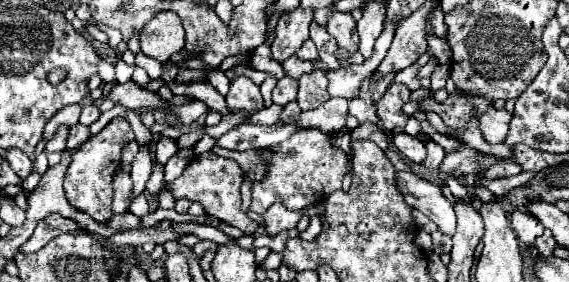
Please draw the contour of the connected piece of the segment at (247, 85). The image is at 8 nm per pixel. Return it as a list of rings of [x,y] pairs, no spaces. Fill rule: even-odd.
[[[239,76],[231,82],[231,88],[229,88],[229,94],[225,96],[227,100],[227,106],[229,110],[241,110],[241,112],[259,112],[265,108],[265,102],[263,102],[263,96],[259,92],[259,86],[245,78],[245,76]]]

